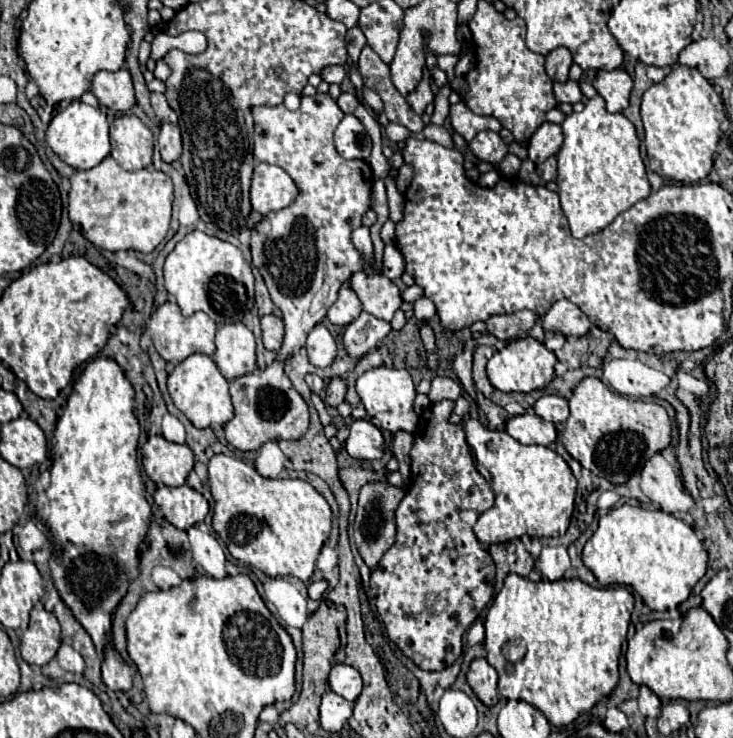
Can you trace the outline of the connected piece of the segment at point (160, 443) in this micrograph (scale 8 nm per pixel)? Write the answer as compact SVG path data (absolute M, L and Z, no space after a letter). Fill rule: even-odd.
M161 435L149 437L143 445L143 469L155 483L169 487L185 485L193 469L193 451L189 445L165 441Z

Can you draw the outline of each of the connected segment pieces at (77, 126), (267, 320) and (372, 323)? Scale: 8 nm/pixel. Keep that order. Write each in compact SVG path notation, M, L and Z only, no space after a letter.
M79 99L71 101L69 107L59 111L51 119L45 141L59 155L59 159L65 161L67 165L71 165L73 169L91 169L91 167L99 165L111 151L111 145L109 145L109 123L107 123L105 113L99 107L85 105Z
M275 315L261 317L261 329L263 329L263 343L269 351L279 351L283 343L283 319Z
M363 311L353 323L345 327L343 349L349 357L361 359L371 349L379 347L389 331L391 331L391 325L387 321L381 321Z

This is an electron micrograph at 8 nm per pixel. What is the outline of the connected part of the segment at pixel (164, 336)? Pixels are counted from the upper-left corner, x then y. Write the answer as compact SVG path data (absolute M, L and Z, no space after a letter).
M173 299L163 303L161 307L157 307L153 311L151 321L147 325L147 331L153 339L153 345L155 345L157 353L173 365L181 363L185 357L189 357L193 353L205 353L205 355L215 353L215 341L213 341L215 339L215 321L203 311L197 311L191 317L183 317L179 305Z

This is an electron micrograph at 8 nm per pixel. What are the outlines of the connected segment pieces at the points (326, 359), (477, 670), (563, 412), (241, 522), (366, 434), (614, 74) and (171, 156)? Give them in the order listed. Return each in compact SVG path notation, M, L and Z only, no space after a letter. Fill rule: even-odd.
M315 325L315 329L307 337L305 349L307 349L309 363L319 369L329 367L337 357L337 343L331 337L329 329L325 329L323 325Z
M475 659L471 663L467 671L467 683L485 705L497 705L497 671L487 663L487 659Z
M543 395L535 403L535 413L551 423L565 423L569 417L569 405L565 397L559 395Z
M217 455L209 461L209 489L215 499L213 529L233 559L253 565L269 577L293 575L301 581L311 579L319 551L331 533L331 509L323 495L301 479L265 479L255 467L229 455Z
M357 419L349 427L349 439L345 441L345 449L355 459L375 461L383 455L383 435L381 431L367 419Z
M625 69L599 71L593 87L605 99L609 113L621 113L629 107L629 95L633 89L633 79Z
M165 123L161 125L161 133L157 137L157 145L161 149L161 159L165 163L173 163L181 157L181 131L177 125L173 123Z

